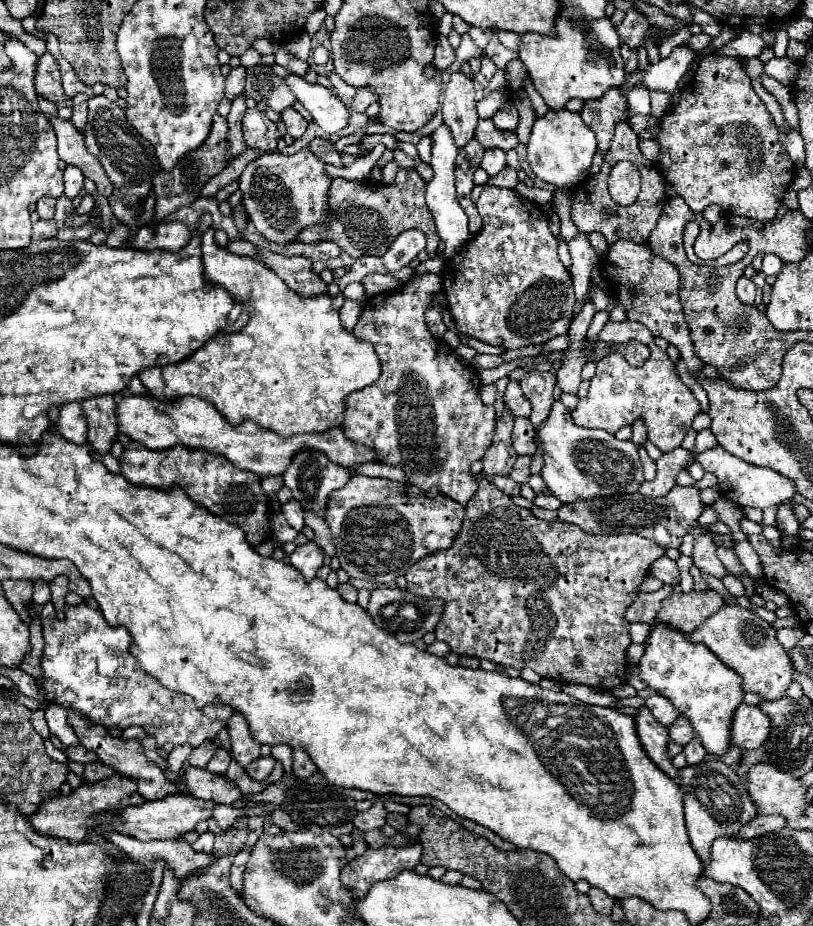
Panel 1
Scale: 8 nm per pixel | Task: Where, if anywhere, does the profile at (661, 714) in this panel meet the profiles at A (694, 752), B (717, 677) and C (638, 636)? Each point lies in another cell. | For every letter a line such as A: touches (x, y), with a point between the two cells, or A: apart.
A: apart
B: touches (670, 701)
C: apart

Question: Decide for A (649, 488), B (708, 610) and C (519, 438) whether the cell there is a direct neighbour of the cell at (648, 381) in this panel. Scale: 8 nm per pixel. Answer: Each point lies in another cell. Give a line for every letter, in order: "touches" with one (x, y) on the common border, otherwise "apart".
A: touches (671, 449)
B: apart
C: apart

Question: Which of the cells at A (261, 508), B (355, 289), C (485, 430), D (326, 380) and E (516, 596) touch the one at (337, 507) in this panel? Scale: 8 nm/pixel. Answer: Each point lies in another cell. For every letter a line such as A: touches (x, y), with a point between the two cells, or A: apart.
A: apart
B: apart
C: touches (453, 499)
D: apart
E: touches (439, 549)

